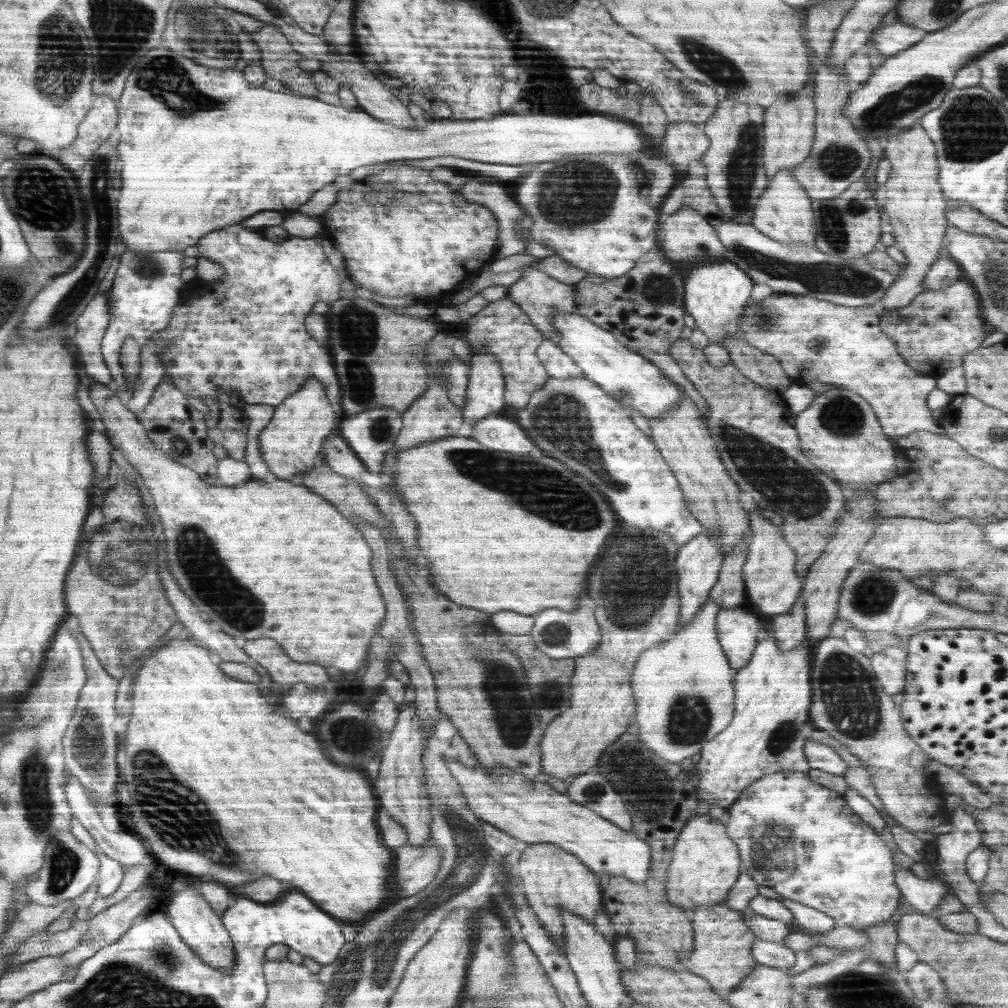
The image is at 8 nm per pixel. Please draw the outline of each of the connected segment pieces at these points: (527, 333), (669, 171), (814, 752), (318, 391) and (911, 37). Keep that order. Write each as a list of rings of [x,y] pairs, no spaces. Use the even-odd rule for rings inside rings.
[[[506,295],[499,300],[490,301],[482,310],[466,320],[462,327],[462,333],[466,335],[473,353],[488,351],[501,364],[507,386],[506,405],[517,408],[518,411],[528,406],[537,390],[541,389],[550,377],[535,355],[536,348],[542,344],[545,335],[537,329],[529,315],[524,314],[517,302]]]
[[[664,155],[658,158],[641,158],[639,161],[639,167],[652,171],[654,174],[654,181],[652,181],[652,191],[650,191],[650,201],[654,206],[654,210],[658,210],[660,203],[668,192],[674,190],[674,182],[676,182],[676,170],[666,160]]]
[[[806,740],[804,744],[804,756],[810,769],[822,770],[834,775],[843,775],[848,770],[848,764],[830,746],[822,742]]]
[[[318,379],[305,382],[296,394],[275,407],[273,417],[259,434],[259,447],[270,472],[278,479],[293,480],[296,474],[320,464],[322,440],[339,426],[335,408],[326,398],[325,386]]]
[[[897,18],[891,24],[874,29],[869,39],[882,56],[889,57],[916,44],[926,33],[922,28],[910,26]]]

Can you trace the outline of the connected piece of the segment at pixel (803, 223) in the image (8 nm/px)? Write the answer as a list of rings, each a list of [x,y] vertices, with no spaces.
[[[779,170],[775,175],[770,182],[767,182],[760,200],[754,207],[751,225],[776,242],[814,245],[816,240],[815,218],[811,200],[806,196],[806,190],[794,180],[790,171]]]

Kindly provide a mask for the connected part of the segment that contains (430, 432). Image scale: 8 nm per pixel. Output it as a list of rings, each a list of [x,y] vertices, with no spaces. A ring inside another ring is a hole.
[[[430,375],[429,389],[426,389],[425,392],[424,396],[414,401],[412,406],[403,412],[404,425],[401,432],[397,434],[395,445],[395,449],[398,451],[452,436],[463,425],[463,410],[450,402],[450,398],[446,394],[447,388],[440,377]]]

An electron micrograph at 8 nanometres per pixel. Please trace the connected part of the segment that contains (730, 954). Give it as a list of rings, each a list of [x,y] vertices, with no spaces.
[[[720,903],[699,906],[688,913],[696,936],[693,938],[693,949],[679,960],[679,966],[692,974],[702,975],[716,994],[727,995],[758,963],[751,957],[751,946],[756,938],[744,924],[746,911],[732,910]]]

